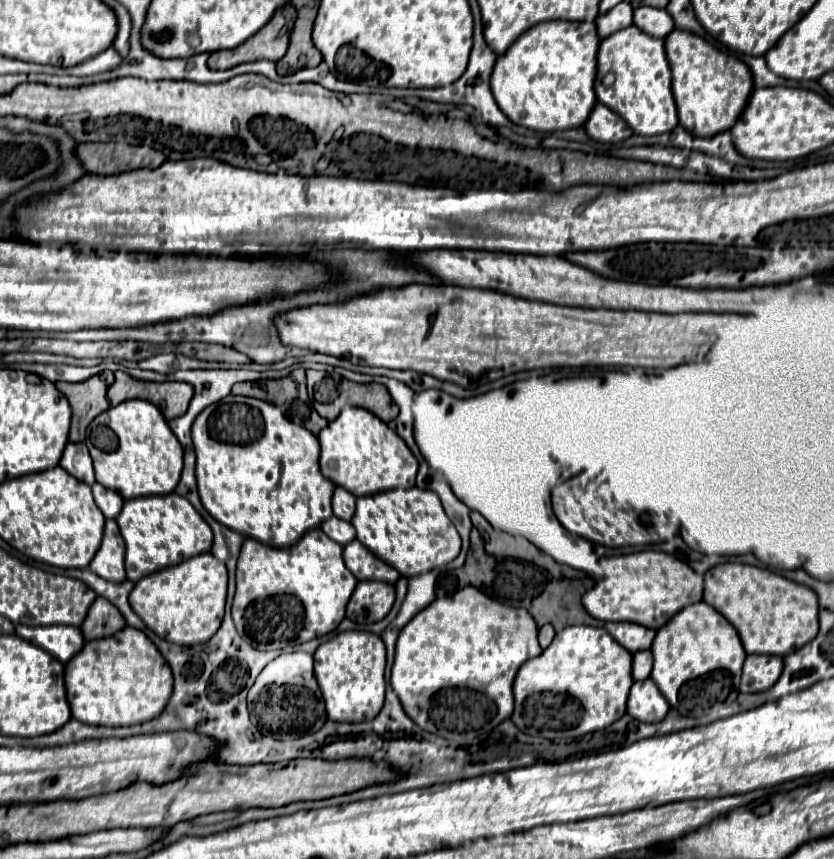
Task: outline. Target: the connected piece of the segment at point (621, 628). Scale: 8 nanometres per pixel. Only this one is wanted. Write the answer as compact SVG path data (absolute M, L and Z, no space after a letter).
M608 622L606 630L622 648L632 654L636 654L638 650L648 650L656 636L656 630L632 622Z

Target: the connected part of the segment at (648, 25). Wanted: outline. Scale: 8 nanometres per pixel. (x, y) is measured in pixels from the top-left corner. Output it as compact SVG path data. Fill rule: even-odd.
M640 6L634 10L634 22L632 24L654 38L666 38L674 30L674 22L666 10L646 8L646 6Z

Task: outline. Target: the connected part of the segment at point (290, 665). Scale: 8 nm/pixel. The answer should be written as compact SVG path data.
M290 652L280 654L276 660L272 660L256 678L254 682L254 696L258 700L258 694L264 686L276 684L276 686L304 686L308 676L308 686L314 686L314 672L312 672L312 656L306 652Z

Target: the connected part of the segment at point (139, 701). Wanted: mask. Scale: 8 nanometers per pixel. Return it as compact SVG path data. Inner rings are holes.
M130 626L118 630L118 634L112 634L110 638L86 642L82 646L82 652L78 652L66 664L64 680L66 680L66 700L70 702L72 718L92 726L130 726L158 716L168 704L174 684L172 670L164 662L162 654L158 654L156 646L146 640L146 634Z

